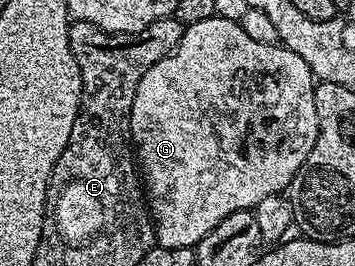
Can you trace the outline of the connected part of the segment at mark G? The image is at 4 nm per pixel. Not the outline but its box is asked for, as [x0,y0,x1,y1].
[130,17,318,249]

